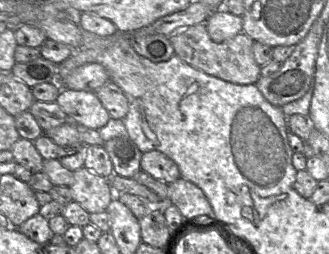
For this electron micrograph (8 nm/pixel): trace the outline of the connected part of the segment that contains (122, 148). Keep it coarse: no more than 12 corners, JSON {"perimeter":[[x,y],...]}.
{"perimeter":[[128,135],[103,144],[114,174],[132,178],[142,152]]}

